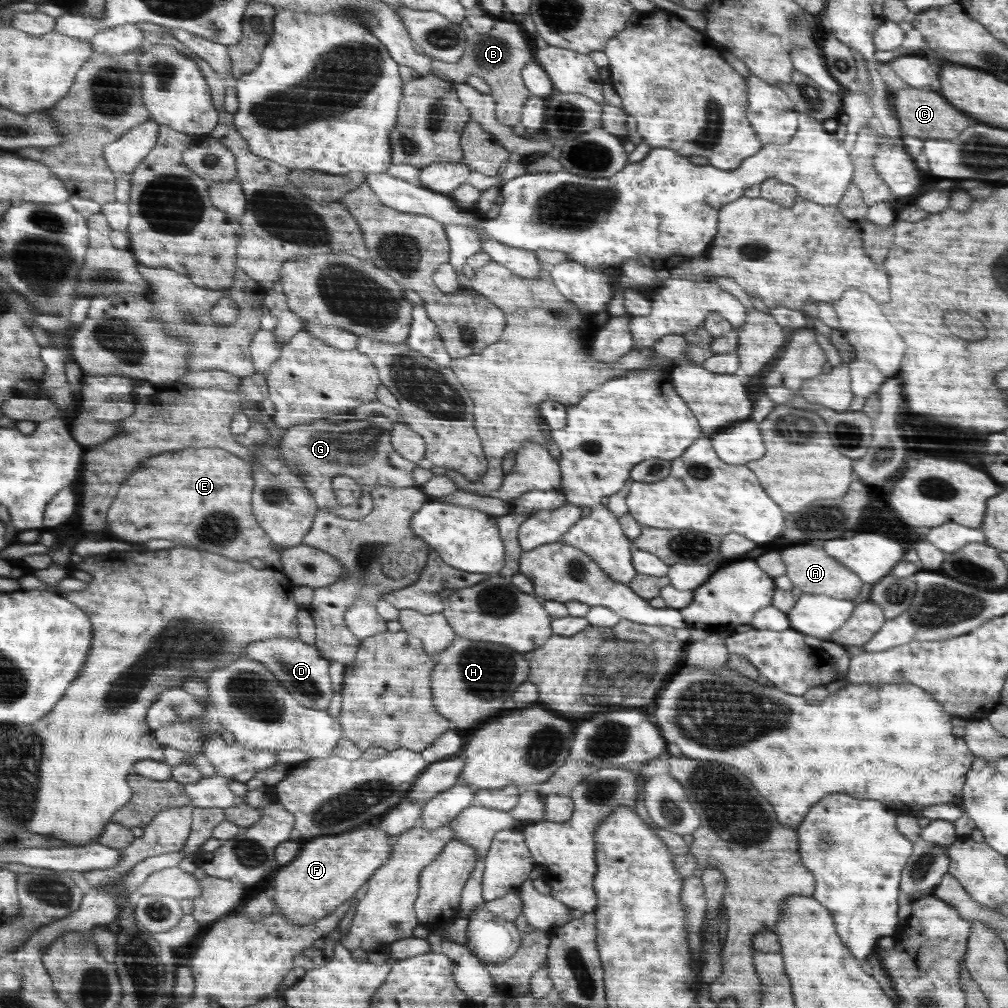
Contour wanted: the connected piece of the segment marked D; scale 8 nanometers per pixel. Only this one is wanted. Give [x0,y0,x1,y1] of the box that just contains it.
[243,636,334,710]

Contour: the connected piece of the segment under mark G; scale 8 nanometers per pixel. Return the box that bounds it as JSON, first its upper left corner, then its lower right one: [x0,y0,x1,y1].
[280,416,417,520]

